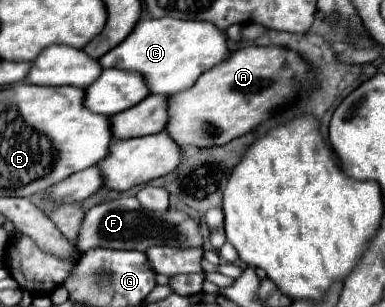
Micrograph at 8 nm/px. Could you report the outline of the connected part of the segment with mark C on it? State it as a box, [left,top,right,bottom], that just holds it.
[100,17,230,93]

